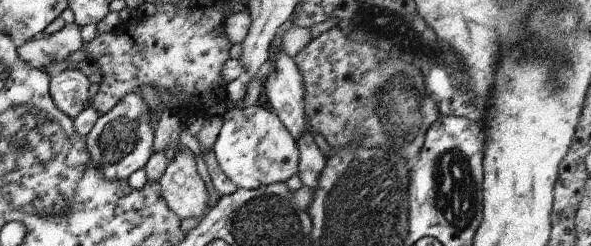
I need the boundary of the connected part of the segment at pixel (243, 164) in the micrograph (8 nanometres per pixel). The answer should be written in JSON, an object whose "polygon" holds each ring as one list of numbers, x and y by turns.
{"polygon":[[255,104,247,108,233,108,224,114,223,119,223,125,212,150,220,168,238,188,254,190,269,184,282,184,292,175,297,175,301,154,291,132,281,123,275,112]]}

